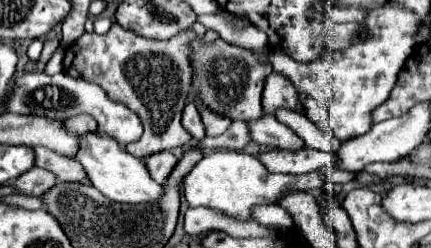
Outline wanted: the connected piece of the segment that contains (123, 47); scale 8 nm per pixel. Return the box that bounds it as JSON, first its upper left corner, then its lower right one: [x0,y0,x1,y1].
[63,25,195,159]

